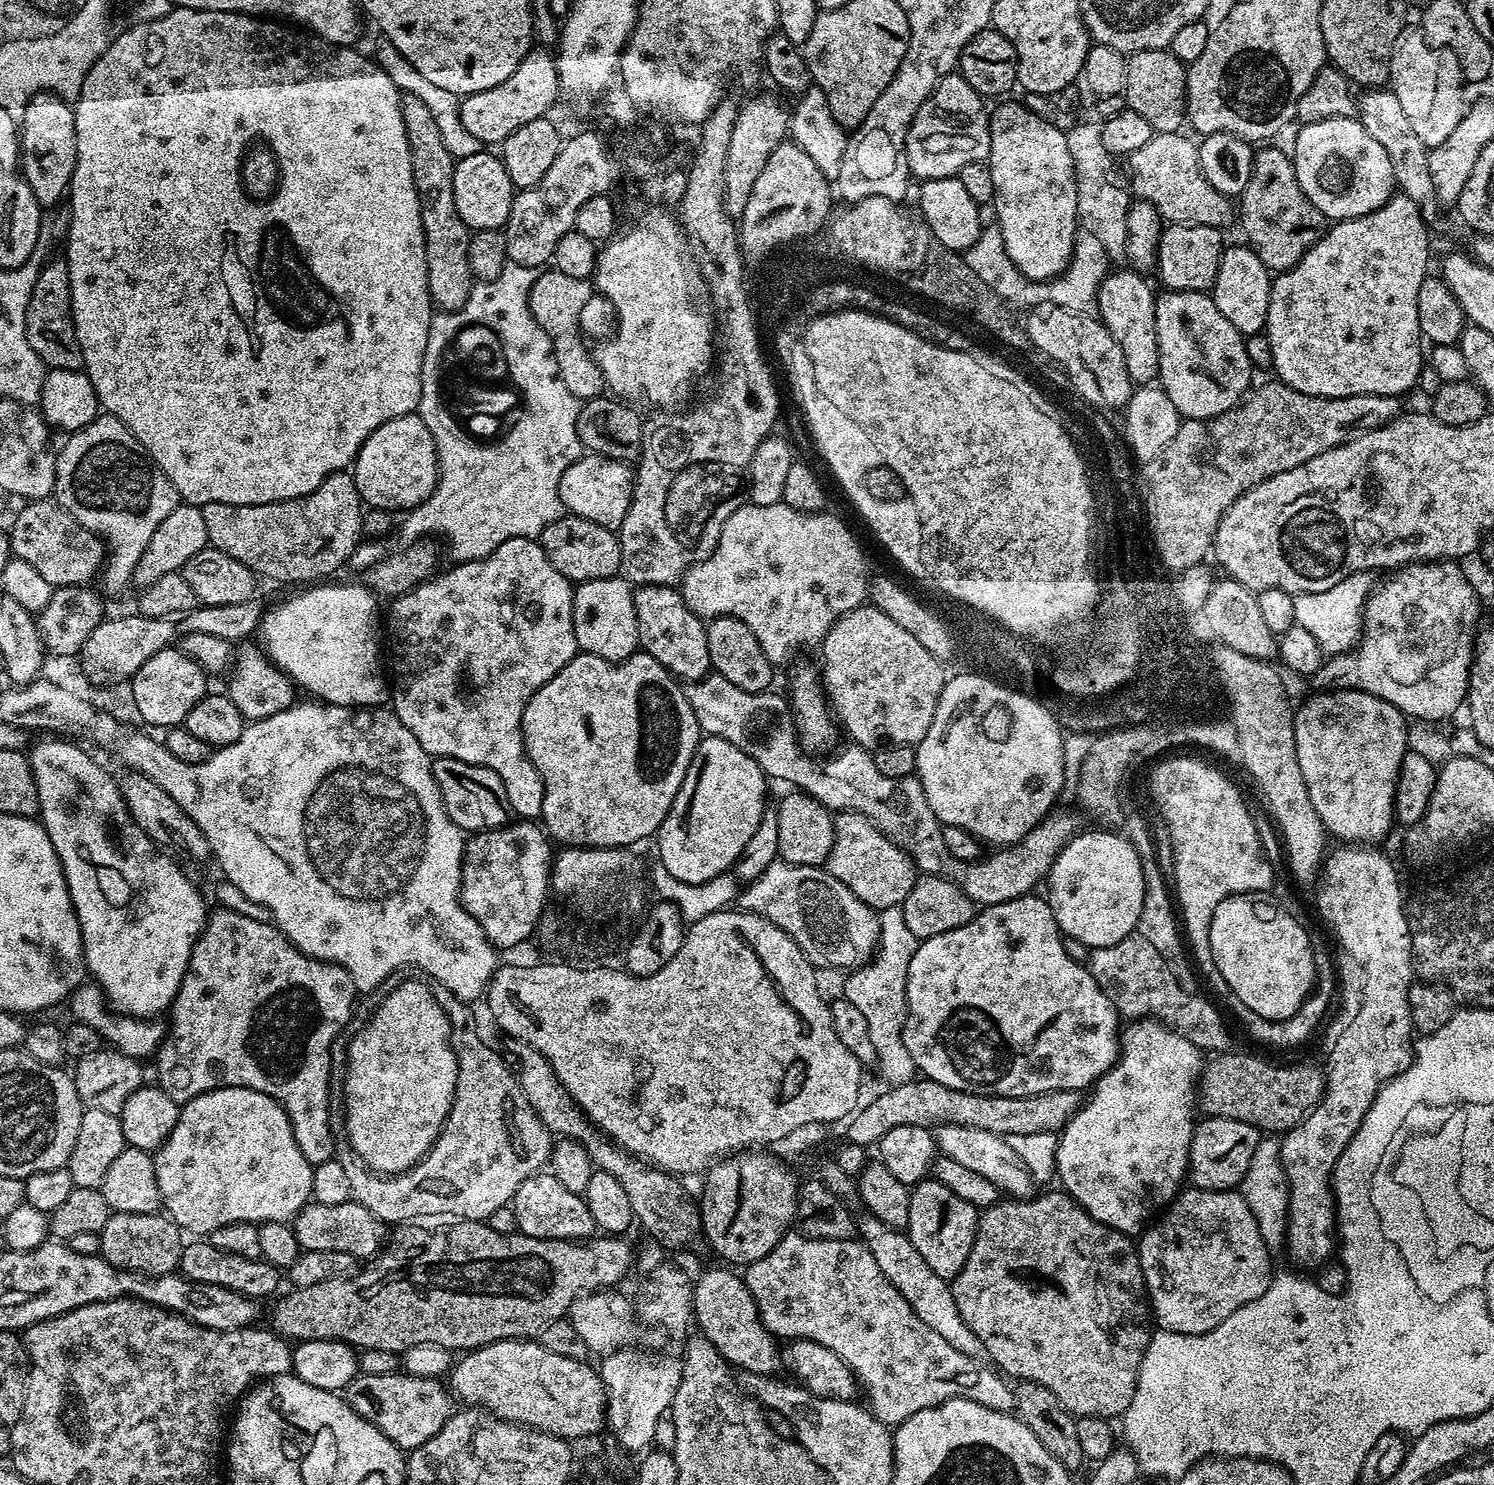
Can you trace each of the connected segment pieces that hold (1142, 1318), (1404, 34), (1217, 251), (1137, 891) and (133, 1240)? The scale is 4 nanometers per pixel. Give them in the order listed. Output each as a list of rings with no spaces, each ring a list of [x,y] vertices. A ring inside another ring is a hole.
[[[1057,1190],[1048,1192],[1045,1196],[1037,1194],[1026,1200],[1004,1198],[983,1209],[976,1222],[974,1246],[970,1246],[970,1254],[956,1279],[951,1281],[951,1286],[958,1314],[962,1314],[962,1322],[966,1322],[966,1326],[970,1326],[970,1330],[974,1330],[978,1338],[982,1338],[982,1346],[986,1346],[988,1351],[987,1359],[1005,1377],[1020,1376],[1021,1381],[1033,1380],[1038,1386],[1046,1386],[1046,1390],[1050,1390],[1050,1394],[1054,1394],[1054,1398],[1058,1398],[1058,1402],[1062,1402],[1062,1406],[1077,1418],[1081,1416],[1120,1418],[1130,1406],[1130,1402],[1134,1402],[1134,1390],[1138,1386],[1138,1370],[1142,1366],[1144,1351],[1154,1331],[1150,1323],[1150,1301],[1148,1288],[1144,1284],[1138,1244],[1129,1233],[1119,1232],[1098,1222],[1067,1192]]]
[[[1405,26],[1398,34],[1398,42],[1394,42],[1394,50],[1390,54],[1390,90],[1398,98],[1402,111],[1406,113],[1406,119],[1410,122],[1414,134],[1418,134],[1419,140],[1429,150],[1442,146],[1446,138],[1452,133],[1458,122],[1462,122],[1466,111],[1464,104],[1464,88],[1466,81],[1460,73],[1460,63],[1456,60],[1454,53],[1446,48],[1436,48],[1424,36],[1423,28],[1419,26]]]
[[[1169,223],[1161,231],[1160,245],[1156,251],[1155,271],[1160,272],[1160,280],[1165,289],[1173,292],[1208,292],[1216,280],[1220,255],[1224,253],[1226,241],[1225,233],[1219,228],[1211,228],[1205,224],[1174,224]]]
[[[1083,832],[1073,836],[1048,872],[1046,899],[1052,905],[1061,933],[1078,938],[1091,950],[1114,946],[1114,942],[1122,942],[1122,938],[1139,929],[1144,901],[1144,871],[1138,850],[1134,850],[1127,835]]]
[[[113,1212],[112,1217],[102,1226],[100,1231],[100,1255],[106,1262],[114,1267],[131,1272],[140,1272],[143,1276],[161,1276],[176,1272],[180,1267],[180,1255],[185,1246],[182,1230],[167,1215],[160,1212],[150,1214],[126,1214],[125,1212]]]

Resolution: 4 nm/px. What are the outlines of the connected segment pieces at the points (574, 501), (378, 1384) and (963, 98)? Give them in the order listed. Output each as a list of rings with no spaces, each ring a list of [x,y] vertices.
[[[584,454],[568,467],[566,474],[562,474],[560,500],[571,515],[598,522],[598,526],[618,530],[632,501],[633,483],[633,469],[625,461]]]
[[[399,1371],[390,1374],[378,1374],[377,1376],[366,1376],[357,1374],[350,1383],[343,1388],[342,1395],[348,1405],[362,1417],[363,1420],[369,1420],[390,1442],[394,1442],[397,1448],[401,1450],[411,1450],[430,1442],[442,1430],[442,1426],[454,1411],[454,1397],[447,1387],[440,1385],[441,1381],[433,1377],[410,1376],[401,1374]]]
[[[950,71],[937,82],[936,89],[926,98],[926,102],[918,106],[908,127],[904,143],[904,157],[908,163],[908,171],[915,179],[917,176],[917,181],[956,176],[962,170],[962,166],[970,162],[987,161],[990,150],[990,126],[988,125],[990,112],[987,107],[984,109],[984,104],[986,104],[985,97],[979,96],[974,86],[970,86],[970,82],[966,82],[966,78],[960,76],[959,71]]]

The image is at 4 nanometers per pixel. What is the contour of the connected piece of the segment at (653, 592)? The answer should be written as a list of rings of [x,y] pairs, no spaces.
[[[645,584],[633,591],[634,610],[640,635],[639,647],[654,657],[666,671],[680,682],[702,680],[709,675],[712,663],[706,650],[705,621],[686,606],[683,596],[675,587],[663,584]]]

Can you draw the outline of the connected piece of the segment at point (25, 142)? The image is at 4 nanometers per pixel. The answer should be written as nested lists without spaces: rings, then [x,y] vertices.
[[[52,92],[30,98],[18,120],[20,166],[24,181],[45,209],[56,208],[69,195],[76,165],[76,113],[69,101]]]

